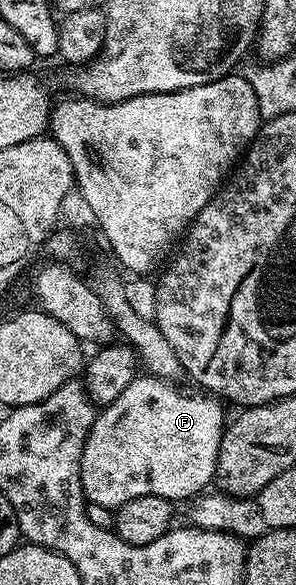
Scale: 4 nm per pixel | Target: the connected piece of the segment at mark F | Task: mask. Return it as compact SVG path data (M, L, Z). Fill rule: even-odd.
M139 374L129 383L127 390L115 398L115 402L104 405L98 411L87 434L81 459L81 485L88 503L116 510L123 506L123 502L144 496L189 502L214 483L219 446L227 423L226 405L212 394L202 394L197 390L193 393L180 392L177 386L172 380Z

